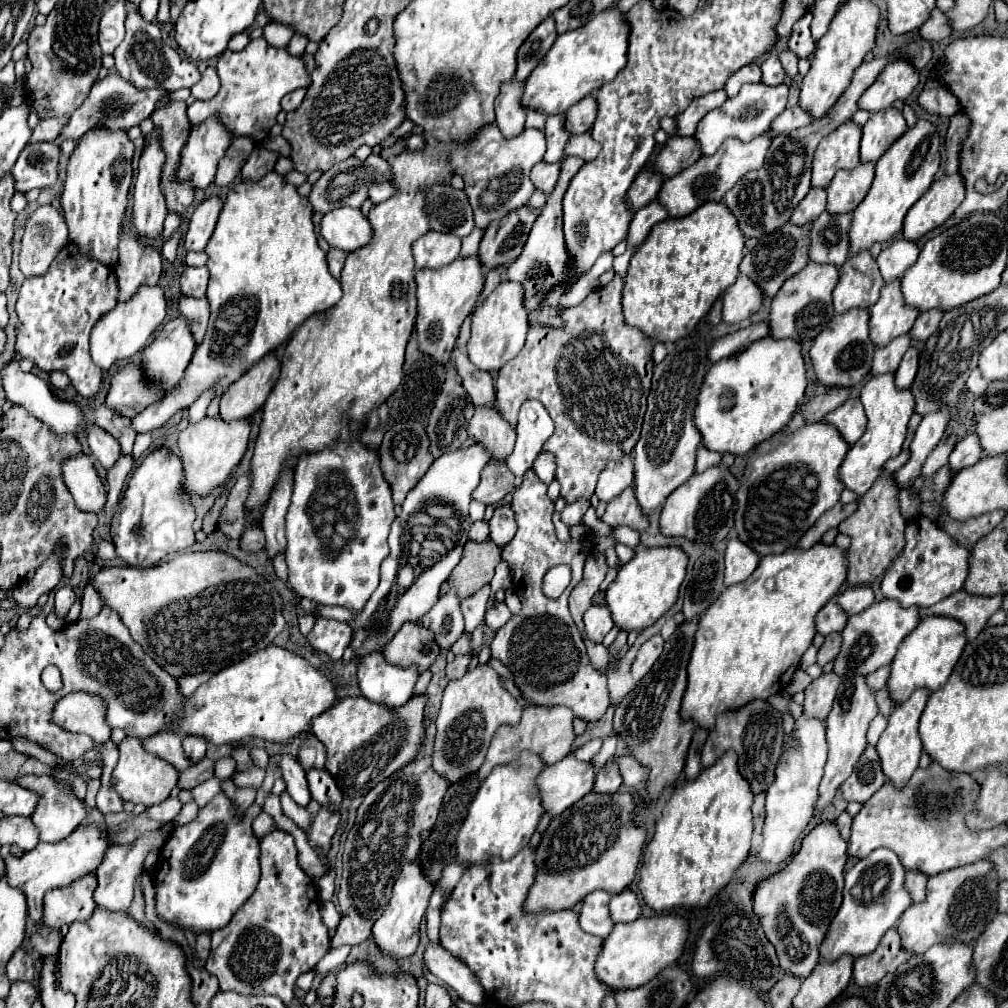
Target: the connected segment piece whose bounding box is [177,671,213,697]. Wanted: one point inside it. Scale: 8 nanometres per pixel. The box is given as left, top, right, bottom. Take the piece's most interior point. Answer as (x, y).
(188, 685)

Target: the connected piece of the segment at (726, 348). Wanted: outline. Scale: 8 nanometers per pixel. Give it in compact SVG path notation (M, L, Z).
M765 321L751 323L749 327L743 327L743 329L735 331L735 333L729 333L729 335L717 339L713 343L713 347L709 349L709 359L719 361L723 357L731 357L733 353L739 353L745 347L749 347L753 341L757 341L761 337L767 337L769 333L771 333L769 323L765 323Z

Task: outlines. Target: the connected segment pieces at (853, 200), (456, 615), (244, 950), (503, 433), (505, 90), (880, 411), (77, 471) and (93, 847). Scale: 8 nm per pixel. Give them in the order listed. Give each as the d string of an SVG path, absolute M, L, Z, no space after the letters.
M859 163L855 169L841 169L827 187L827 211L851 213L867 195L875 175L875 163Z
M449 591L439 597L439 601L429 609L421 619L421 625L435 633L435 639L441 649L449 649L465 631L463 631L463 613L459 609L459 597L455 591Z
M283 831L265 835L261 839L261 881L255 893L223 929L211 933L211 955L205 969L219 979L219 989L275 995L289 1005L297 977L313 969L329 949L317 897L315 881L297 863L293 837Z
M477 407L469 421L469 437L493 453L493 459L505 459L515 445L515 427L505 421L499 407Z
M509 81L501 85L499 97L495 101L495 115L497 125L505 137L513 137L525 129L527 107L521 103L523 89L523 81Z
M883 373L869 379L861 389L861 401L865 407L865 415L869 419L867 431L863 437L847 451L847 457L843 459L839 467L839 477L845 483L847 489L859 493L865 493L873 481L879 477L879 471L883 469L883 463L891 457L897 457L905 439L909 417L915 411L915 399L909 389L897 389L895 385L895 373Z
M87 455L65 461L63 479L81 511L95 515L105 511L105 487Z
M85 825L75 829L67 839L59 841L59 843L37 843L35 849L23 853L21 857L11 855L7 847L1 847L1 857L5 859L5 867L7 867L7 879L9 885L19 887L25 897L27 897L27 911L29 917L35 925L35 931L45 937L51 933L51 929L43 927L43 895L51 889L61 889L71 885L73 881L93 873L101 863L103 857L107 853L107 849L113 845L113 835L109 833L109 829L101 829L99 825Z

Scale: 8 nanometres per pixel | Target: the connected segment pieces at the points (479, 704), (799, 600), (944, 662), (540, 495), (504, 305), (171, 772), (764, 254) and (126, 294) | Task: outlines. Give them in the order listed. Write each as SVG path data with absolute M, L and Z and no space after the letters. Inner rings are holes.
M489 663L473 667L459 681L449 681L445 687L441 709L437 715L433 769L449 779L449 783L475 773L485 759L495 729L503 723L515 725L519 719L521 705L509 695L509 691L503 689L499 673Z
M819 541L811 549L789 549L763 557L747 581L727 587L701 615L681 715L711 729L719 711L783 691L799 669L801 655L813 643L815 615L845 581L847 557L837 545Z
M929 615L919 621L919 625L903 639L899 645L899 651L891 663L891 675L889 675L889 693L895 703L905 701L915 689L925 687L929 691L937 691L945 681L949 679L955 663L959 661L967 637L965 635L965 625L957 619L941 617L941 615Z
M533 469L523 475L521 487L513 493L511 507L515 511L519 531L503 547L503 559L509 563L513 587L521 599L521 613L511 617L497 631L491 643L491 657L501 661L515 675L515 685L521 689L527 703L547 707L565 705L575 713L575 717L599 721L611 705L607 675L591 665L583 639L567 607L567 597L573 587L581 583L585 561L595 547L591 527L581 521L569 529L567 543L559 541L551 521L553 501L547 497L547 483L543 483ZM561 563L571 567L571 583L559 599L549 599L543 593L543 577L551 567Z
M501 281L489 297L477 303L475 311L471 313L471 339L467 351L469 351L469 359L479 369L497 371L521 351L529 327L527 325L529 311L525 309L523 301L525 301L525 293L521 283Z
M125 737L119 743L119 761L117 761L117 767L113 769L111 785L115 787L115 791L123 801L143 803L145 807L159 805L171 795L171 789L177 785L177 781L179 781L177 769L173 769L173 765L169 765L161 757L147 753L141 745L141 739Z
M813 221L805 223L805 225L793 225L793 223L785 223L781 229L777 229L775 233L769 233L765 237L759 239L757 247L743 257L739 271L743 271L749 279L753 279L765 295L775 297L775 293L781 289L781 285L785 283L785 279L789 279L791 275L795 275L799 269L805 267L805 263L809 261L809 233L811 233Z
M131 225L121 229L119 265L115 267L115 273L119 279L119 301L129 299L137 291L137 287L141 287L141 285L157 285L157 281L161 277L161 255L159 255L159 251L153 245L139 243L139 235Z

